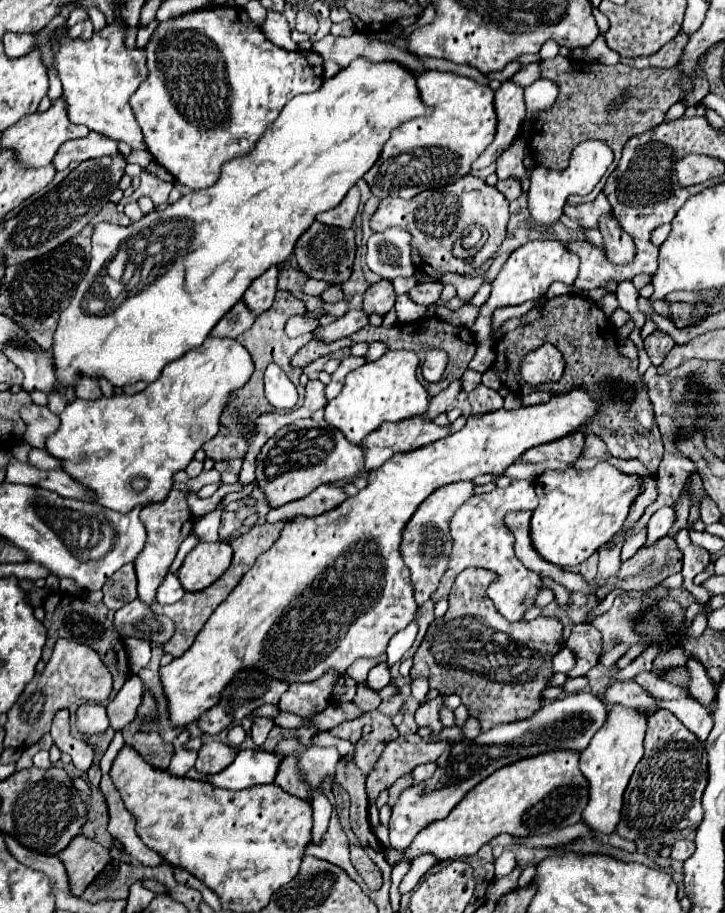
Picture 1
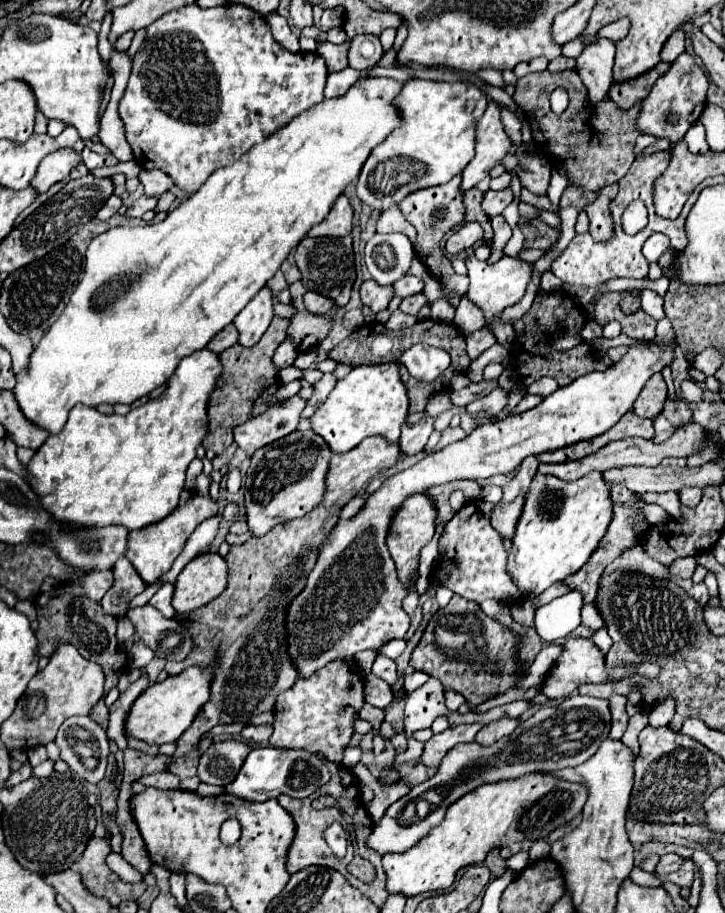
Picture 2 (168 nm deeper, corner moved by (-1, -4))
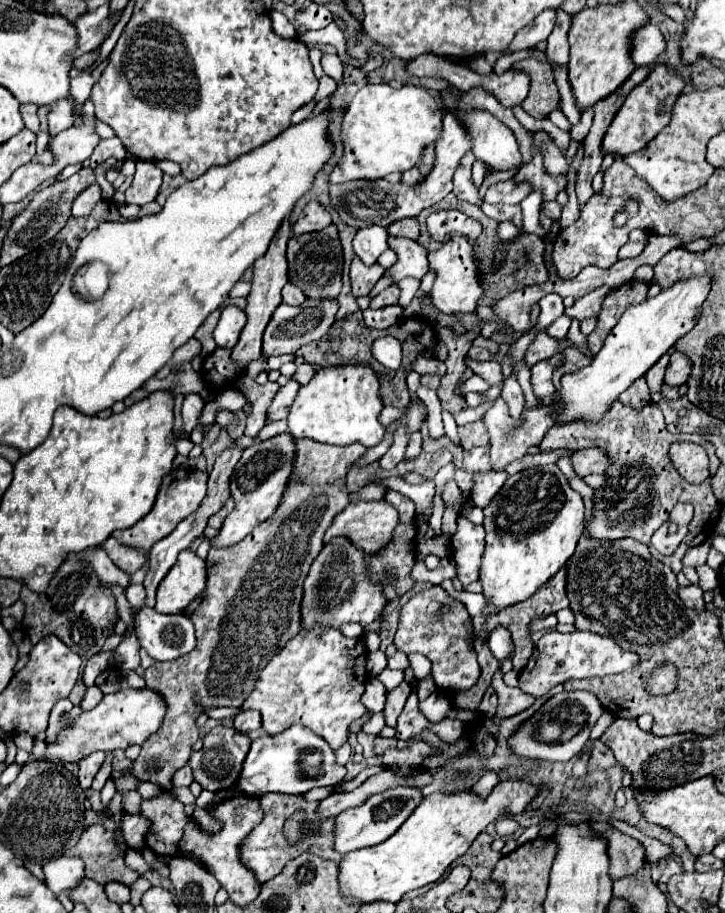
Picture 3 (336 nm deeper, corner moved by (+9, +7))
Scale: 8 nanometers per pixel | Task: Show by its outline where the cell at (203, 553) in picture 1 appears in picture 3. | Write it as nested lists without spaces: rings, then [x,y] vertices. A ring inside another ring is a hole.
[[[189,549],[179,553],[177,563],[165,575],[157,589],[157,605],[159,613],[183,613],[185,607],[203,591],[207,581],[205,561],[199,559]]]

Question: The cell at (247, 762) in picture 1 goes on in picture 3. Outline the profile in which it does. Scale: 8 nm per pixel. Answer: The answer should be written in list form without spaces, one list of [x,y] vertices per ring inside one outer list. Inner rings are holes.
[[[291,725],[283,733],[261,737],[251,743],[237,787],[251,797],[261,797],[263,793],[303,795],[313,787],[337,785],[346,773],[345,767],[337,765],[335,753],[323,737],[303,725]]]

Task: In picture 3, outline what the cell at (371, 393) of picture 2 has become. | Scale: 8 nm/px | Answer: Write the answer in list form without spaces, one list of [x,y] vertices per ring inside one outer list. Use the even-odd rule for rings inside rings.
[[[325,367],[299,389],[295,403],[289,407],[287,425],[293,437],[309,437],[329,445],[361,443],[373,447],[383,439],[383,425],[377,421],[381,409],[379,381],[371,367]]]

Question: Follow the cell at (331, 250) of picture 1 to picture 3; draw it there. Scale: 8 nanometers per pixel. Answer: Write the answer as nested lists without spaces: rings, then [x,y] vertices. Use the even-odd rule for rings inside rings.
[[[329,225],[323,231],[293,237],[287,245],[287,261],[289,261],[289,281],[299,289],[303,289],[307,299],[337,299],[341,291],[343,255],[335,225]]]

